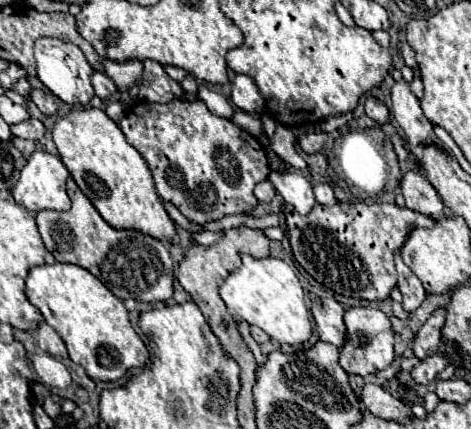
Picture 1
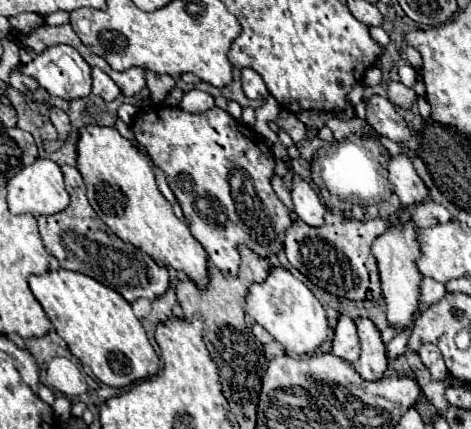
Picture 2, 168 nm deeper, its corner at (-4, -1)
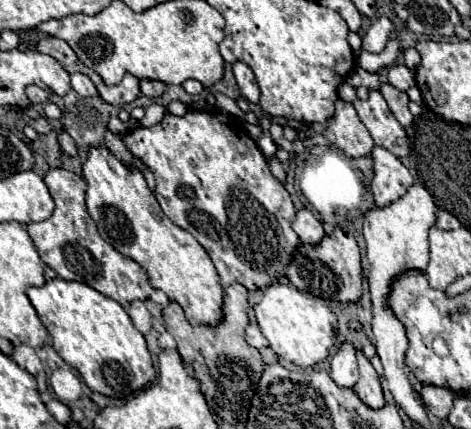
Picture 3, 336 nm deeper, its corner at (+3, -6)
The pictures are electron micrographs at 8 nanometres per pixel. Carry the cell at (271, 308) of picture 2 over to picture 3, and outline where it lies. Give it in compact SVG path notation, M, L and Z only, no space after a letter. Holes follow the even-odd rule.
M274 283L264 291L264 297L254 307L254 311L264 337L270 341L270 347L278 353L278 357L284 357L286 361L306 369L322 363L330 355L338 321L321 298L306 291L298 291L292 285Z

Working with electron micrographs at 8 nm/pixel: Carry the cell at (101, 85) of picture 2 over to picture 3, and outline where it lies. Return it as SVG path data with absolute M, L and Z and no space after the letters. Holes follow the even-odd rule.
M82 73L70 75L70 85L72 85L72 89L74 89L80 97L94 97L94 95L98 95L94 83L92 83L86 75L82 75Z

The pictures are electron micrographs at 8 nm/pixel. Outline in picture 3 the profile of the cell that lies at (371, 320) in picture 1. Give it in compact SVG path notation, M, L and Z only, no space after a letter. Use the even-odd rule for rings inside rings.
M356 351L358 357L358 369L360 369L360 379L354 387L354 393L372 409L384 407L384 395L382 395L382 385L380 377L374 371L372 363L362 355L362 351Z

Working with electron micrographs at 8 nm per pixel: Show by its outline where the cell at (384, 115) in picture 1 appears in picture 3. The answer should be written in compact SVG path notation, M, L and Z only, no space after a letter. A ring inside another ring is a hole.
M370 91L370 97L366 101L354 99L352 105L376 145L388 149L396 157L406 157L410 153L406 131L388 109L380 91Z

